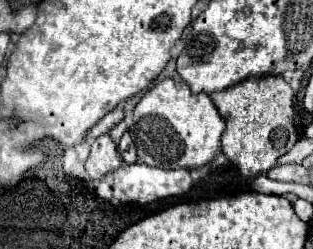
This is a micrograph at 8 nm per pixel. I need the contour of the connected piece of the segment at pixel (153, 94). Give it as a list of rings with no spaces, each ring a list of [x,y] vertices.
[[[174,78],[160,80],[142,96],[142,100],[134,108],[134,124],[130,128],[138,160],[156,168],[198,168],[208,164],[214,158],[214,152],[220,147],[222,132],[224,132],[224,120],[218,114],[212,98],[206,92],[192,94],[184,82],[176,84]]]

